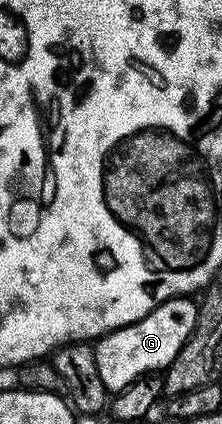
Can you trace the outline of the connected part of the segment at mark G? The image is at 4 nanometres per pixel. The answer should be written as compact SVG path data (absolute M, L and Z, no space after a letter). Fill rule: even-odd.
M187 296L171 298L156 306L141 320L122 326L120 330L110 331L94 343L97 372L101 372L101 380L107 391L123 391L136 379L166 371L167 365L175 359L177 352L181 352L195 327L199 308L191 301Z

